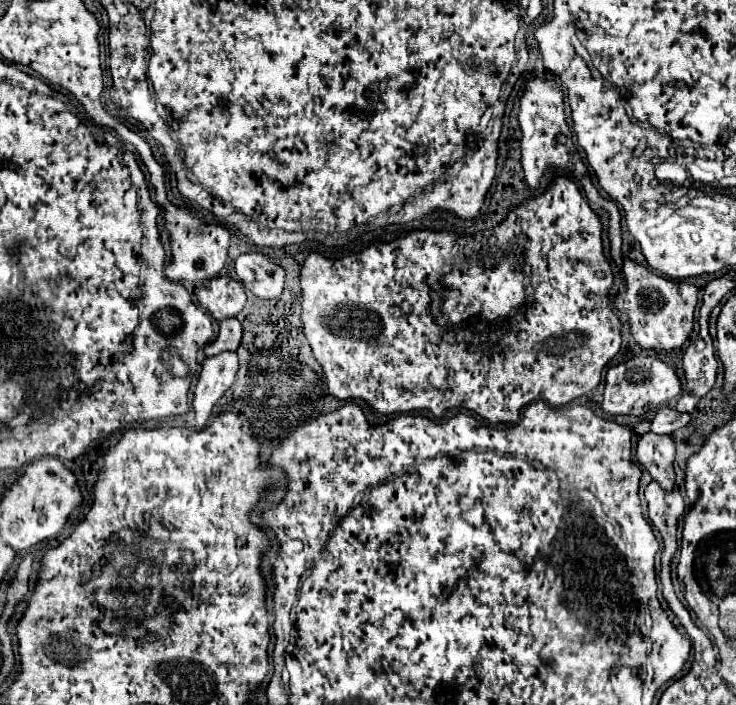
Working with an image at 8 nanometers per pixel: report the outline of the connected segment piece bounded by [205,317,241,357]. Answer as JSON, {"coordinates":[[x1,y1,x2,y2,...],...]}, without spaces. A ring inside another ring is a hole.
{"coordinates":[[235,317,225,319,219,327,217,339,205,347,205,357,215,357,223,351,237,351,239,343,241,343,241,323]]}

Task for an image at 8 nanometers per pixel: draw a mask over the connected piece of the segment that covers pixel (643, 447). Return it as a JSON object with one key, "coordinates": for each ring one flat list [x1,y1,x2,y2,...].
{"coordinates":[[645,433,637,443,635,455,637,463,651,473,653,481,657,481,663,491,671,491,675,487,675,443,671,435]]}

